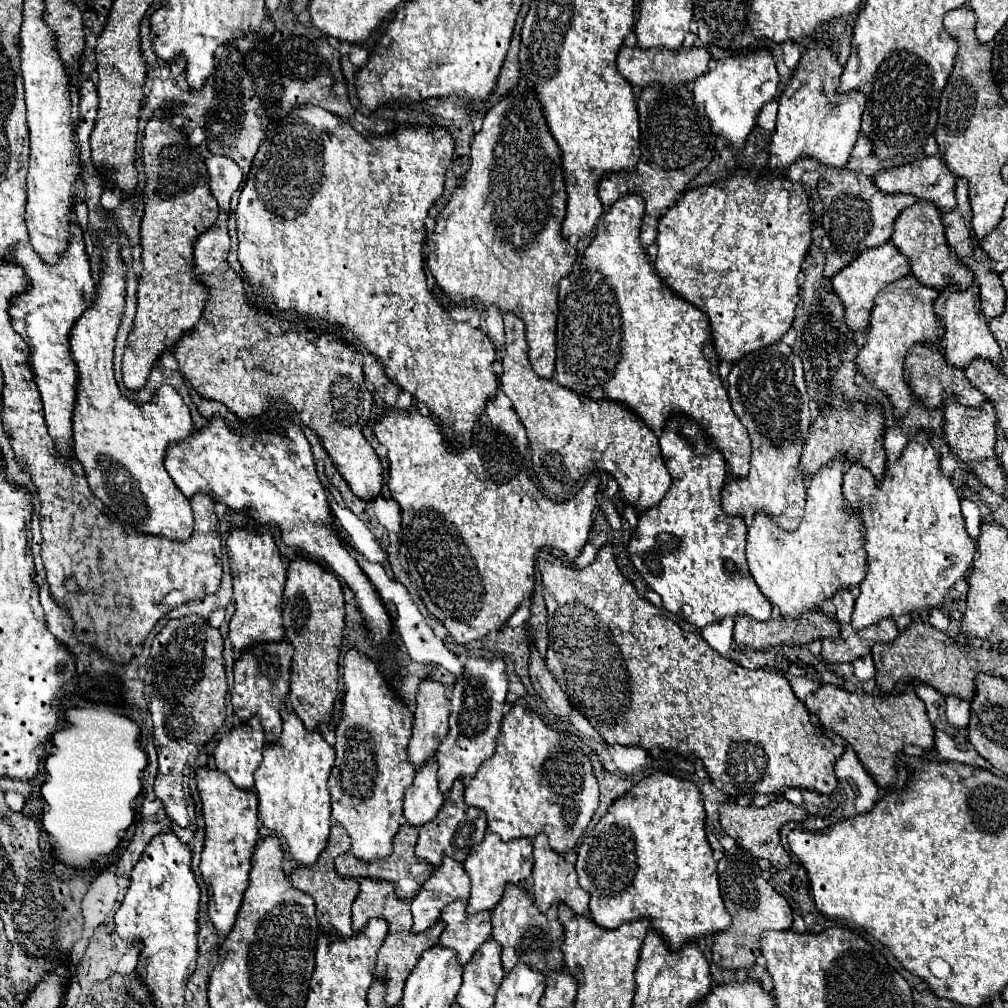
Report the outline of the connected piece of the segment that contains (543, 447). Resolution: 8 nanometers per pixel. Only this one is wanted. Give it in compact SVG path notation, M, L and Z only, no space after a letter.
M504 315L506 349L502 357L504 373L500 377L502 391L512 401L522 425L526 427L532 449L532 481L552 499L568 499L568 479L572 485L582 475L604 471L612 475L620 485L620 503L644 513L658 507L658 501L670 489L670 473L664 467L658 437L646 431L630 411L614 403L594 403L592 399L580 399L572 391L558 387L554 379L538 377L528 361L528 347L524 335L524 323L514 315Z

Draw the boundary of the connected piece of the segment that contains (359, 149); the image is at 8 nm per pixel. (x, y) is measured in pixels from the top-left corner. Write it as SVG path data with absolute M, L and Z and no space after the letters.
M312 105L298 107L298 111L292 111L290 115L292 117L286 117L286 119L270 125L268 137L262 143L258 155L254 157L250 175L240 193L240 203L236 209L236 223L238 223L238 241L240 241L238 261L244 269L244 279L250 283L252 291L258 293L256 301L260 301L260 295L268 295L272 305L278 311L296 311L298 315L308 315L316 321L316 325L322 331L332 325L342 325L344 329L348 329L366 347L366 351L376 357L376 361L384 367L386 377L394 385L398 385L402 391L408 391L414 397L414 401L422 403L434 417L438 417L446 443L458 445L458 439L462 435L474 433L474 427L480 421L488 401L494 399L494 395L496 395L498 381L492 373L492 363L494 363L492 341L480 329L470 327L470 323L452 321L448 311L432 297L432 293L426 285L426 273L424 273L424 263L422 263L422 235L426 233L424 221L428 217L428 211L444 191L444 175L448 171L452 153L454 153L454 141L452 141L448 129L410 127L410 129L396 131L390 135L364 139L354 127L350 127L350 123L344 123L340 117L336 117L324 109L312 107Z

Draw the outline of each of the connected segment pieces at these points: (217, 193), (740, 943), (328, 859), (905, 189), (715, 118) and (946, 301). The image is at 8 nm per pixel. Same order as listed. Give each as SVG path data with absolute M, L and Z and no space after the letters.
M210 157L206 159L206 167L208 167L208 175L210 175L210 191L214 195L214 199L220 203L220 211L228 209L230 205L230 197L222 195L222 193L234 193L240 183L242 183L242 169L226 157Z
M740 849L734 855L724 853L724 857L718 861L718 875L720 875L720 893L722 893L726 911L732 917L732 923L722 935L714 935L712 961L726 971L748 971L756 965L762 931L792 929L792 923L794 923L792 907L762 877L762 869L752 859L752 855L744 849Z
M334 825L328 845L322 851L322 855L318 857L318 863L314 863L314 867L296 867L290 873L290 881L292 885L310 895L316 903L316 917L320 923L320 929L324 933L336 933L340 939L350 939L354 933L350 929L350 907L358 895L358 881L354 879L338 879L336 871L334 871L334 859L338 855L346 855L350 851L350 837L346 835L346 831L342 831L342 827Z
M938 155L934 157L924 157L922 161L916 161L914 165L908 167L900 167L898 171L880 171L874 177L874 185L886 193L886 195L896 195L896 193L906 193L906 195L914 195L922 201L930 201L936 205L936 209L940 213L946 211L954 211L956 207L956 177L946 169L946 165L942 163L942 159Z
M760 49L748 55L736 55L714 61L706 75L696 79L692 95L694 103L700 103L704 107L704 113L710 119L712 133L730 143L736 151L742 151L746 145L746 137L756 127L758 113L766 103L776 97L778 81L780 77L774 67L772 53Z
M972 283L966 291L950 291L938 295L934 301L934 313L944 323L944 357L952 367L966 369L974 359L988 359L998 369L1002 367L1002 349L994 341L988 329L988 321L980 311L980 299L978 299L978 285Z

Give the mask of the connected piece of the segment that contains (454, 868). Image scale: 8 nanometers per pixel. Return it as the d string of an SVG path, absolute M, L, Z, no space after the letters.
M444 859L442 867L436 869L426 883L422 883L420 893L412 899L414 925L412 933L424 933L440 919L442 909L458 899L468 899L470 879L464 867L454 859Z

